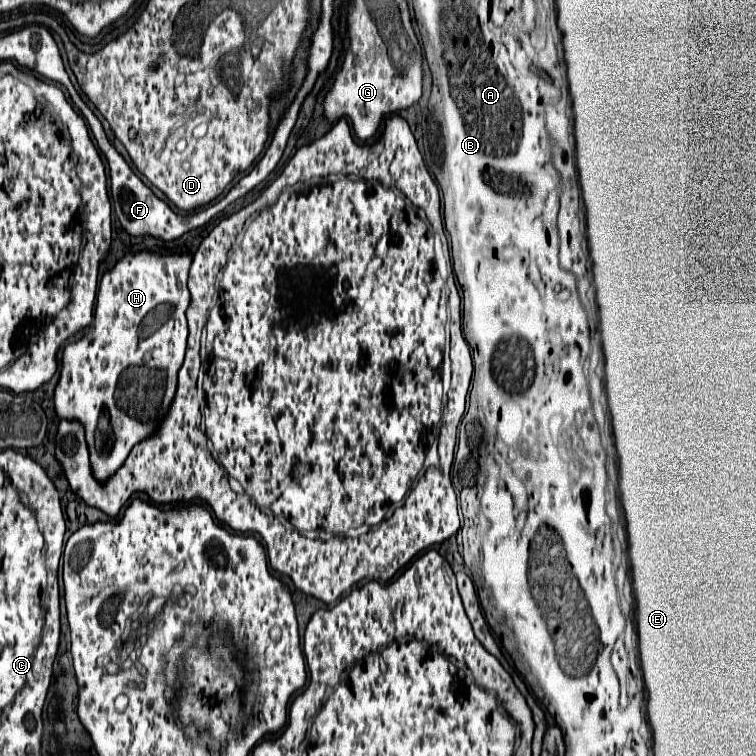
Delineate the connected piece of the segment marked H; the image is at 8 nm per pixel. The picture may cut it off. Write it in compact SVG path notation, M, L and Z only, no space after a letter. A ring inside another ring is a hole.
M147 250L127 254L101 278L93 328L63 350L61 378L55 388L55 410L59 418L77 418L85 424L93 476L99 482L107 480L125 462L129 450L137 442L155 432L175 396L177 370L183 364L187 348L185 310L191 300L187 290L189 266L189 254L159 256ZM103 418L107 418L107 428L101 426L99 432L99 420Z

